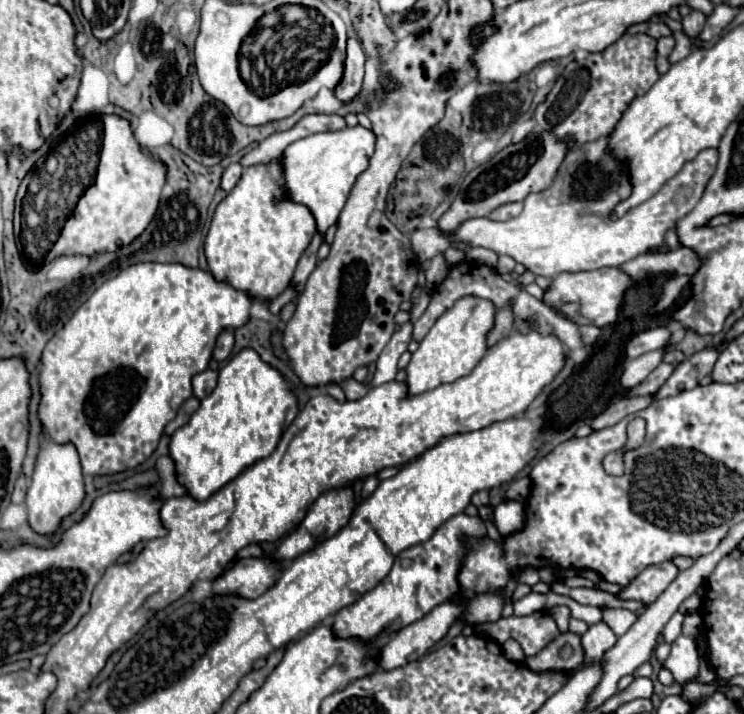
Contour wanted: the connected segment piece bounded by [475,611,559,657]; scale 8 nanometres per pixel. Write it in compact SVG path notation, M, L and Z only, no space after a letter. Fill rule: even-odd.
M537 611L527 617L501 617L495 623L479 623L475 629L487 633L499 645L503 645L507 639L519 641L525 657L539 653L559 633L555 619L547 611Z

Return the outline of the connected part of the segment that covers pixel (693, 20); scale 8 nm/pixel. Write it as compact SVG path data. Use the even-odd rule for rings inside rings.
M691 11L687 17L681 19L683 31L685 31L689 37L697 37L697 35L701 33L705 21L707 21L707 15L703 15L701 11Z

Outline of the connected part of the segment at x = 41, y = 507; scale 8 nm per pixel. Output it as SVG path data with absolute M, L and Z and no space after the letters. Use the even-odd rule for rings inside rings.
M53 441L43 443L37 455L35 471L25 499L29 511L29 525L37 533L53 533L59 527L59 521L81 505L83 497L85 497L83 471L73 443L53 443Z

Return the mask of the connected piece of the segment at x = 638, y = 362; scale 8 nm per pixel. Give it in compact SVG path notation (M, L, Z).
M657 349L657 351L645 353L645 355L633 359L633 361L625 367L625 371L623 371L623 375L621 375L621 385L623 385L625 389L631 389L631 387L639 385L639 383L661 363L663 353L665 353L665 349Z

